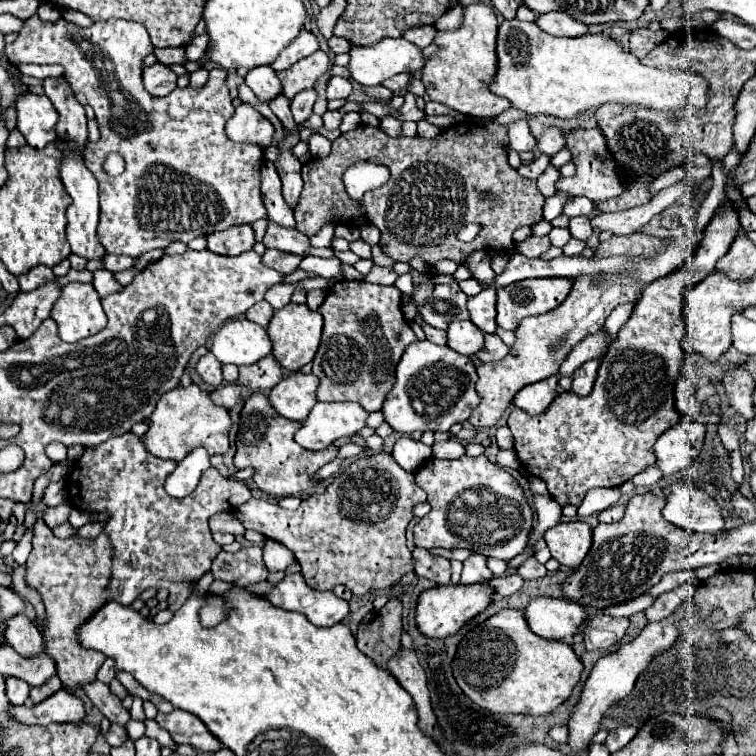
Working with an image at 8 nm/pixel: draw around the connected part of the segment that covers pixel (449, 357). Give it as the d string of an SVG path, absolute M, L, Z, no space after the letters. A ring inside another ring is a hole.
M415 341L405 349L397 365L395 385L381 411L393 431L399 433L449 431L453 423L467 421L471 411L479 405L481 397L475 391L475 381L475 365L469 357L451 351L447 345L439 347L429 341Z

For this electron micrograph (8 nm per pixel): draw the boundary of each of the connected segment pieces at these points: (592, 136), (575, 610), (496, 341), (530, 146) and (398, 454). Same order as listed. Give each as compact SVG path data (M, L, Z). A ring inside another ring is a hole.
M595 127L595 129L577 129L577 131L569 131L565 133L567 139L567 147L573 155L573 163L577 165L577 173L575 177L561 177L557 181L557 189L559 191L567 191L575 197L587 197L593 203L611 199L621 195L627 189L627 179L623 179L623 173L619 173L619 167L615 167L615 159L611 159L611 151L607 151L603 133Z
M557 597L531 599L523 609L523 615L535 635L559 641L571 641L587 617L581 605Z
M493 333L493 335L485 335L485 345L479 349L479 355L477 359L481 359L483 363L489 363L489 361L499 361L507 355L509 347Z
M515 121L511 125L507 125L509 131L509 139L511 139L511 149L515 149L517 153L523 151L531 151L535 155L539 155L539 149L535 147L535 137L531 135L531 129L525 121Z
M401 437L397 443L395 443L395 449L393 449L393 457L395 461L407 469L407 471L417 471L429 457L431 457L431 447L427 447L425 443L421 441L415 441L411 437Z

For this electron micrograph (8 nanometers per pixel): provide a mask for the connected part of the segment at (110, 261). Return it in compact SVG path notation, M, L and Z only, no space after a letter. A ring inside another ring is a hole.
M107 253L105 257L103 257L103 267L107 269L107 271L111 271L111 273L117 273L117 271L125 271L125 269L129 269L135 261L131 259L131 257L123 257L123 255L111 255L111 253Z

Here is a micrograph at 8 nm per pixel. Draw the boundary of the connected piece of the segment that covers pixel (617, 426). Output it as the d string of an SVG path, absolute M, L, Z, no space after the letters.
M725 203L707 225L693 261L683 269L663 279L657 279L643 289L641 299L637 301L629 321L619 329L617 339L609 345L605 357L601 359L599 375L591 395L579 397L563 391L541 415L527 415L521 409L513 409L511 415L507 417L507 427L513 433L515 441L513 449L517 453L517 459L521 461L525 471L547 483L547 489L557 503L579 507L589 489L619 487L621 483L629 481L635 473L647 469L649 465L655 465L653 443L661 433L665 433L681 419L679 411L675 411L673 389L677 377L681 375L681 361L685 355L683 337L687 329L681 315L683 295L687 288L697 285L707 275L711 275L717 259L729 251L733 239L737 237L737 231L739 231L739 215L733 207Z

